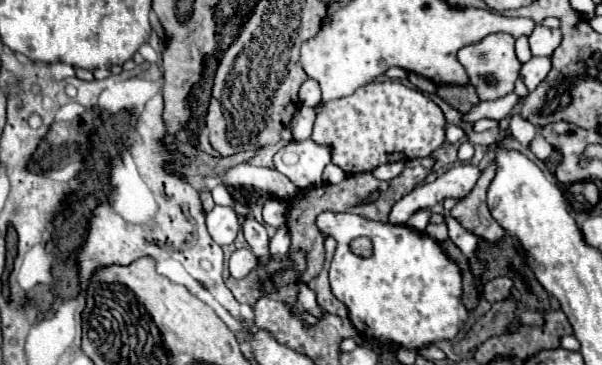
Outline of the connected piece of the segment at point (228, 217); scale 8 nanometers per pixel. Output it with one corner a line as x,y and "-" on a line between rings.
217,205
213,211
207,213
205,219
207,219
207,229
209,229
213,241
219,245
231,245
235,241
237,233
241,231
233,205
227,205
227,207

